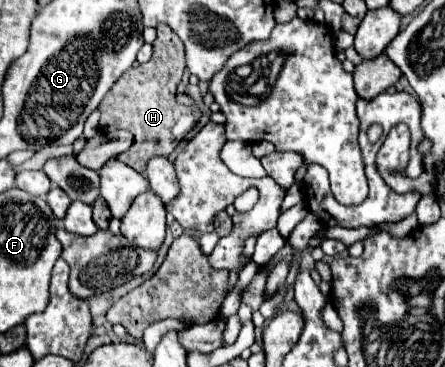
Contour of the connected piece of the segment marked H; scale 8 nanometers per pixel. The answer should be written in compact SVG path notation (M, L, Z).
M158 26L158 38L154 40L154 56L150 62L140 64L124 72L120 82L112 86L100 104L100 130L112 132L126 128L134 134L134 146L120 154L120 160L132 166L136 172L144 172L146 162L154 156L170 156L178 142L200 120L196 106L182 106L174 100L176 88L184 74L184 46L176 38L170 26Z

